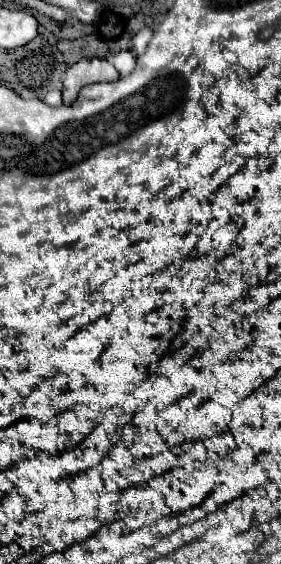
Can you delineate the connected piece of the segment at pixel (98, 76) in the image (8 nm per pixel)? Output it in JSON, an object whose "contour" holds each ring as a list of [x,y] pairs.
{"contour":[[[81,59],[67,69],[67,75],[63,81],[63,103],[71,105],[85,85],[109,83],[115,79],[119,79],[119,73],[115,75],[115,67],[109,61]]]}

